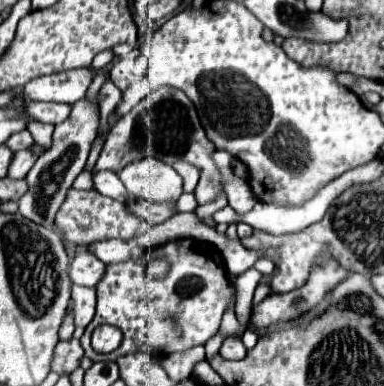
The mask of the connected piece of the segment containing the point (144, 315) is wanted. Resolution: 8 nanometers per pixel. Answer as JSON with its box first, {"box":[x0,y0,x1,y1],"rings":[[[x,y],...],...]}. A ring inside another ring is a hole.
{"box":[82,240,234,362],"rings":[[[172,240],[152,252],[158,258],[168,258],[172,264],[164,280],[146,278],[144,258],[110,264],[106,268],[106,274],[98,284],[96,316],[82,336],[82,348],[92,362],[112,362],[130,352],[148,352],[154,356],[186,352],[194,346],[206,344],[206,340],[218,332],[220,320],[234,298],[234,288],[226,276],[218,250],[198,240]],[[102,324],[112,324],[122,330],[122,344],[110,354],[98,354],[90,346],[94,328]]]}

